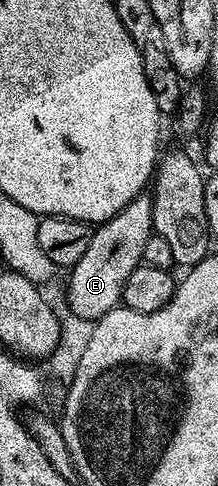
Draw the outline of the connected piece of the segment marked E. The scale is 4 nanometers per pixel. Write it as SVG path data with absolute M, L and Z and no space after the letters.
M149 193L138 194L119 214L95 229L83 258L68 270L70 283L66 286L66 302L76 317L97 320L121 303L124 284L128 284L128 276L143 265L144 248L154 233L152 206L153 197Z

